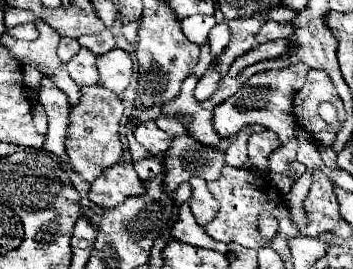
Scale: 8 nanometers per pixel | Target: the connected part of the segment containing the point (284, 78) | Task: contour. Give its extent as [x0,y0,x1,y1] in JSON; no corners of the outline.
[213,63,310,144]

